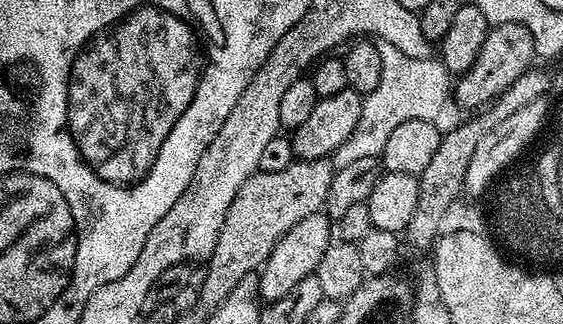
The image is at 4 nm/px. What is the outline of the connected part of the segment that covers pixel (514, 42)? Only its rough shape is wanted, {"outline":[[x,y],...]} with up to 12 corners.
{"outline":[[523,24],[490,29],[455,102],[477,112],[534,65]]}

